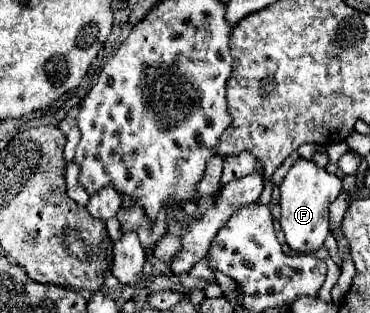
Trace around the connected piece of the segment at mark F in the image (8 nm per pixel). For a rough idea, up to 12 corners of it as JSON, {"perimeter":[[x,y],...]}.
{"perimeter":[[298,159],[280,183],[286,245],[314,255],[342,181]]}

